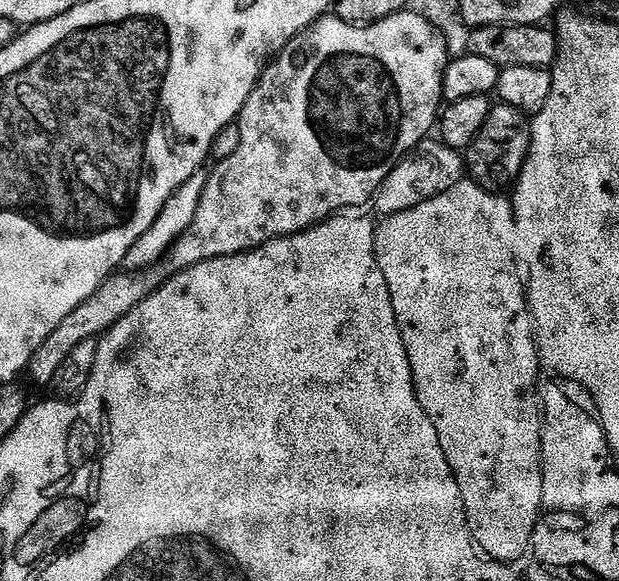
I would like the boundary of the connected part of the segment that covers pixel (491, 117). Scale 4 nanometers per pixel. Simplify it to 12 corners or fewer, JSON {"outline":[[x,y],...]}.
{"outline":[[498,103],[465,152],[467,176],[505,192],[528,158],[531,124]]}

